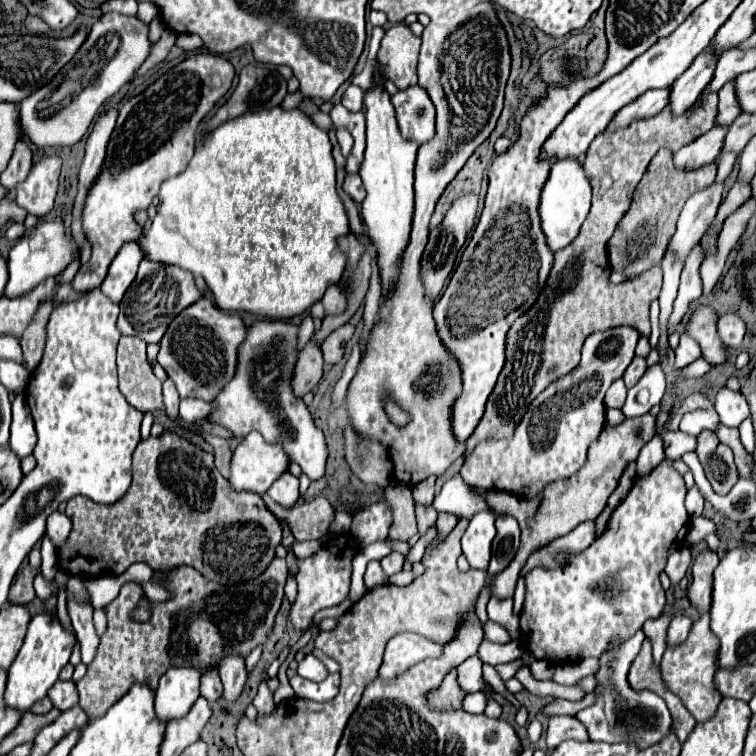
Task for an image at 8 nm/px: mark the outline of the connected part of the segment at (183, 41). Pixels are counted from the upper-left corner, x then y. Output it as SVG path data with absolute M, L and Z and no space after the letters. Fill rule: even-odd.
M180 34L176 44L184 50L194 50L194 48L200 48L202 46L202 40L196 36L196 34Z

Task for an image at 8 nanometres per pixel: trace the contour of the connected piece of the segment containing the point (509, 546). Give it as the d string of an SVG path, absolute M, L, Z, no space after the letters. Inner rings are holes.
M512 516L496 518L496 530L498 530L498 534L492 542L492 560L490 560L490 568L488 568L490 574L504 570L510 564L510 560L516 554L518 544L520 544L520 528L516 524L516 518L512 518Z

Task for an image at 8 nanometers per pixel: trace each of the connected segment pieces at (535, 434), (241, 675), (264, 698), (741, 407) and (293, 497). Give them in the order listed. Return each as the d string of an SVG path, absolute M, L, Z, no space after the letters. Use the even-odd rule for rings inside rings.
M616 326L604 332L590 334L584 340L580 364L566 376L552 382L530 404L512 438L504 438L498 442L480 442L474 448L460 470L464 482L476 488L514 492L516 496L530 500L538 496L546 488L546 484L574 476L584 466L588 444L592 444L592 440L596 440L596 436L600 436L600 432L604 430L604 394L608 386L624 374L626 386L632 388L646 370L646 358L634 356L634 348L632 326Z
M226 656L222 662L220 662L220 678L224 682L224 694L222 698L226 702L234 702L244 686L246 686L246 668L244 668L244 658L242 656Z
M262 682L262 684L260 684L258 694L256 694L256 698L254 698L254 702L252 702L252 704L256 706L256 710L258 710L258 714L260 714L260 716L268 716L268 714L272 714L272 710L270 710L270 708L276 708L276 704L274 704L274 700L272 700L272 692L268 690L266 682Z
M722 386L716 394L716 412L720 416L720 422L724 426L738 428L738 424L750 416L748 402L740 390L730 390L728 386Z
M284 472L284 476L280 476L276 480L276 484L272 484L272 488L266 492L276 504L284 506L284 508L292 508L298 498L300 498L300 492L298 492L298 478L290 472Z

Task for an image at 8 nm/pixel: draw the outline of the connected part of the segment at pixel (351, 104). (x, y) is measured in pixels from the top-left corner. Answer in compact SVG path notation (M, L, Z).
M350 84L342 96L342 104L350 110L350 112L356 112L362 108L362 98L364 98L364 92L360 86L354 86Z

